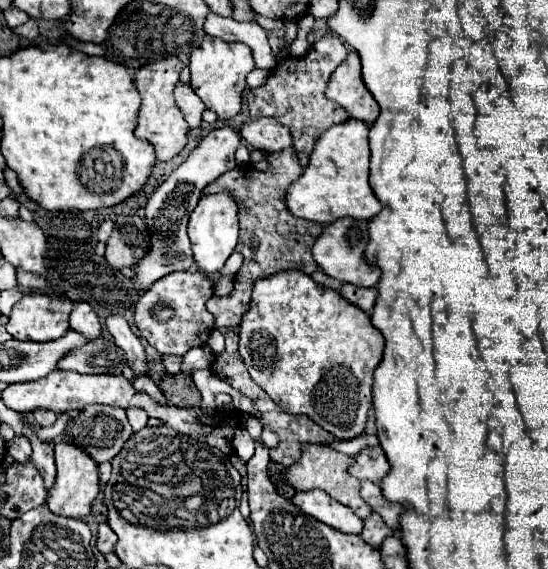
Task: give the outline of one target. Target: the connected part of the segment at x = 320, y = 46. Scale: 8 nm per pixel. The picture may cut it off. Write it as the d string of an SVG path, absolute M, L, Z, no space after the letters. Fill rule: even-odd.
M327 34L321 40L317 40L305 56L301 58L287 56L285 60L279 60L277 66L269 72L265 84L249 90L247 94L251 118L271 116L289 128L293 138L293 148L297 150L297 158L303 168L309 164L309 156L321 132L349 118L339 104L325 98L325 86L329 82L329 76L345 60L345 56L347 56L345 44L337 36Z

